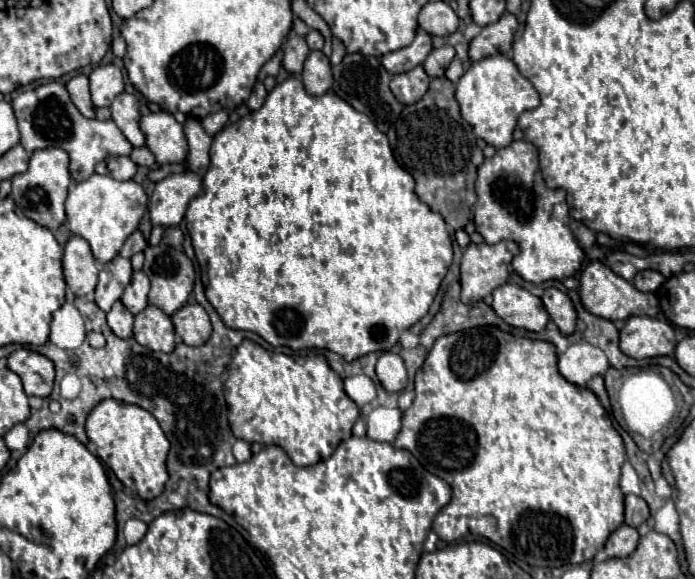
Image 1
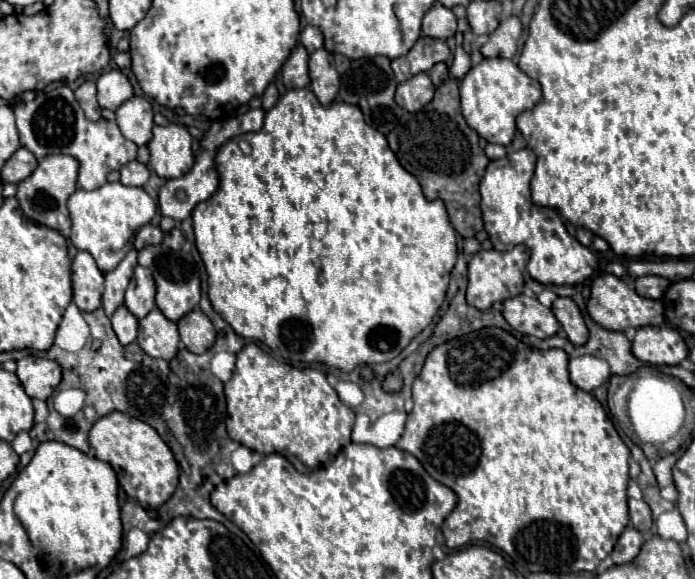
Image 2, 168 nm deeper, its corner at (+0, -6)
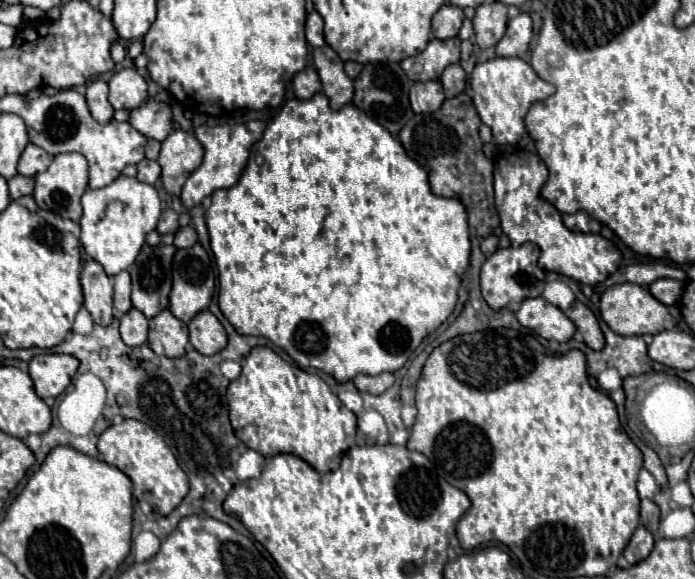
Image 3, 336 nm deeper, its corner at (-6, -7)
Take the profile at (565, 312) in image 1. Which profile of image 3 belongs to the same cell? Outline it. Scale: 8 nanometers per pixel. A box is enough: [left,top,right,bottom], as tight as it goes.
[564,301,606,351]

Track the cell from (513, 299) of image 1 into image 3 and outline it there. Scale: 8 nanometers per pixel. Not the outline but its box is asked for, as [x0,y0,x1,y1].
[516,297,576,341]

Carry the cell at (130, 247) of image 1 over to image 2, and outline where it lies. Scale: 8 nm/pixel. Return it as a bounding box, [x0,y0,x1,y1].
[134,226,162,250]

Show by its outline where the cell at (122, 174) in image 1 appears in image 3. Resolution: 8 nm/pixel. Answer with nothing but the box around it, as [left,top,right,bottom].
[138,159,160,185]

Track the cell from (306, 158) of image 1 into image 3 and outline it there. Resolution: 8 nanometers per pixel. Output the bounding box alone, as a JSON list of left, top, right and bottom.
[206,93,470,383]

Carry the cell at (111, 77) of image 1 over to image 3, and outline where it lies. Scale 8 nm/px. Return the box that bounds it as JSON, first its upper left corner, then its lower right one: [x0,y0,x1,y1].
[110,69,148,111]

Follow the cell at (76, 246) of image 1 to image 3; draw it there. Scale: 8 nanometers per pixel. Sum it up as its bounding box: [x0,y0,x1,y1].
[80,259,114,327]

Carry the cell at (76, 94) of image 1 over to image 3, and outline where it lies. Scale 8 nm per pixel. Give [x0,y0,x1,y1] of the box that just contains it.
[86,79,114,123]

